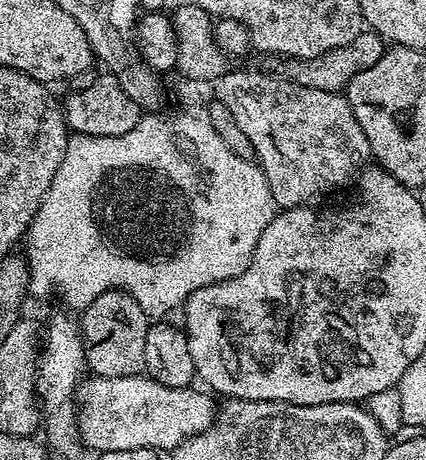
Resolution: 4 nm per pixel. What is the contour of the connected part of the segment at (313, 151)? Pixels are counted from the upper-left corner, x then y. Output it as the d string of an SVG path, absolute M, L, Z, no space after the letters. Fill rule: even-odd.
M229 69L214 83L214 98L230 108L230 116L234 116L238 128L246 132L256 153L255 161L266 176L266 184L270 184L277 207L280 210L293 210L296 206L307 206L319 194L328 194L335 186L344 186L348 181L349 185L357 177L358 171L369 165L372 149L347 97L340 92L331 94L318 88L306 88L271 72L263 73Z

